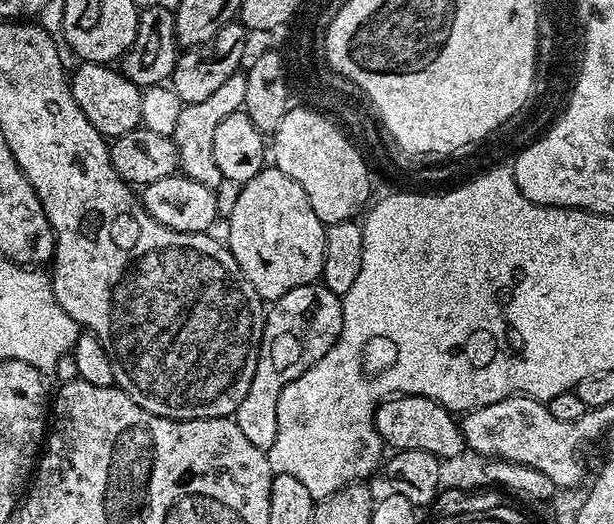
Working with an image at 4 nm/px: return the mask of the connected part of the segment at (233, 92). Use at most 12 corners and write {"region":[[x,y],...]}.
{"region":[[245,73],[212,96],[185,103],[172,135],[178,170],[215,191],[220,120],[243,109]]}

